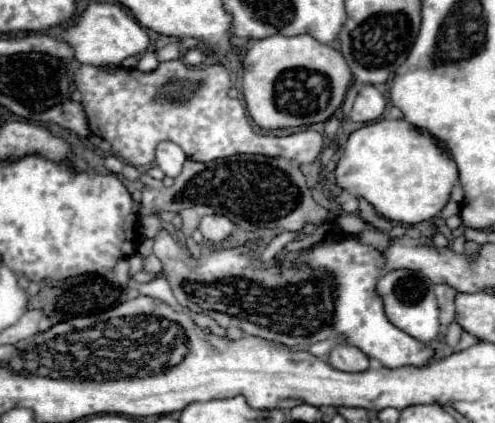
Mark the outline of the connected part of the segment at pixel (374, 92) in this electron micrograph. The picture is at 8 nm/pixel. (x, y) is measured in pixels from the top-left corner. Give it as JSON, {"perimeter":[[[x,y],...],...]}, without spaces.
{"perimeter":[[[364,85],[356,95],[350,119],[354,123],[372,123],[382,117],[384,107],[386,107],[384,95],[374,85]]]}

